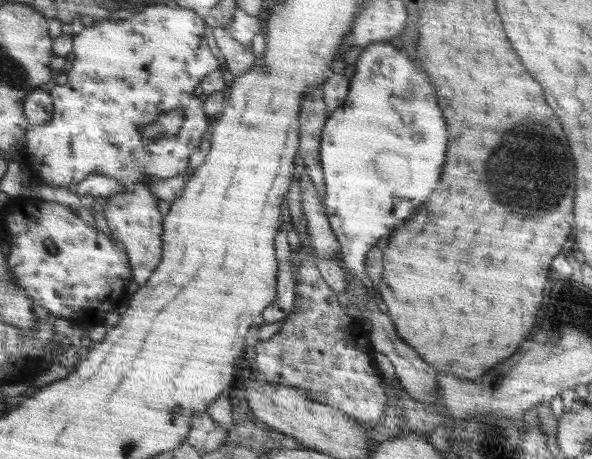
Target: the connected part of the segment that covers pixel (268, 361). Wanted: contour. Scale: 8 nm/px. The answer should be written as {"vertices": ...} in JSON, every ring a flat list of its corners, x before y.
{"vertices":[[291,182,287,196,288,210,290,210,290,222,292,230,296,231,302,244,302,249,308,249,308,259,300,260,297,270,297,307,294,313,286,317,277,334,269,340,259,341,255,346,256,358,253,362,255,373,275,386,287,386,298,389,302,394,319,403,330,405,342,410,355,418,366,427,378,424,385,413,387,403,386,382,387,378,383,370,379,368,378,358,374,346,370,343,371,330,366,321,357,315,356,309,347,301,343,301,335,290,332,290,318,271,316,257,313,254,309,234,309,219,306,218,305,210,302,208,302,192,299,182]]}

